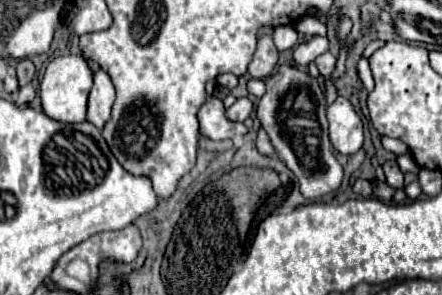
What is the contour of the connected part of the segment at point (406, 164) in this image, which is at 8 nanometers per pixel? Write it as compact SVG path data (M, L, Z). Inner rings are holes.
M405 154L405 156L397 156L397 164L399 164L399 168L401 168L401 172L411 172L411 174L419 174L419 166L417 166L417 162L409 156L409 154Z

